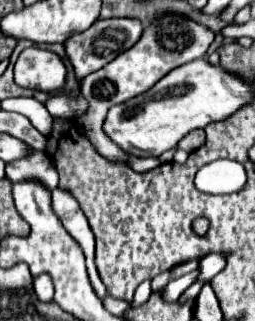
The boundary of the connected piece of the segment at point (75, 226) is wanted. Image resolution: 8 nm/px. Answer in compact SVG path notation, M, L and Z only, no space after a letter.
M54 189L52 191L52 209L58 215L58 219L62 221L62 225L66 227L66 231L82 247L82 251L86 255L88 275L90 275L90 281L92 281L92 287L94 287L96 295L100 299L108 297L106 287L102 285L102 281L98 277L98 271L96 271L96 265L94 265L94 233L92 233L92 229L90 229L90 225L84 217L78 201L70 193L66 193L62 189Z

